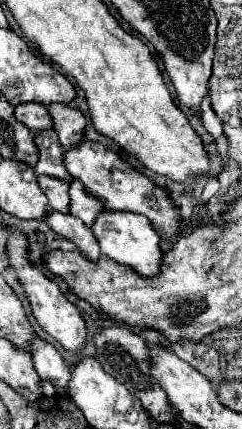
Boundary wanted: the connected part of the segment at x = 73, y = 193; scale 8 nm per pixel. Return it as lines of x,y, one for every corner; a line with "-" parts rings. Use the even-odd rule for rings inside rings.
71,181
69,197
71,197
71,205
69,205
71,211
69,213
83,219
83,223
87,223
87,227
93,225
95,217
103,209
103,203
97,197
93,197
91,193
87,193
83,183
79,183
79,181

